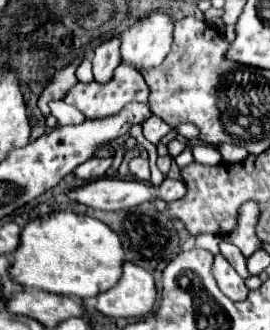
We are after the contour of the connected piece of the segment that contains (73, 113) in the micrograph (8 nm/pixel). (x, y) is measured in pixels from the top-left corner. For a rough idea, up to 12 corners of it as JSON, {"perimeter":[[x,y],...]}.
{"perimeter":[[63,100],[52,101],[58,125],[80,124],[84,115]]}

